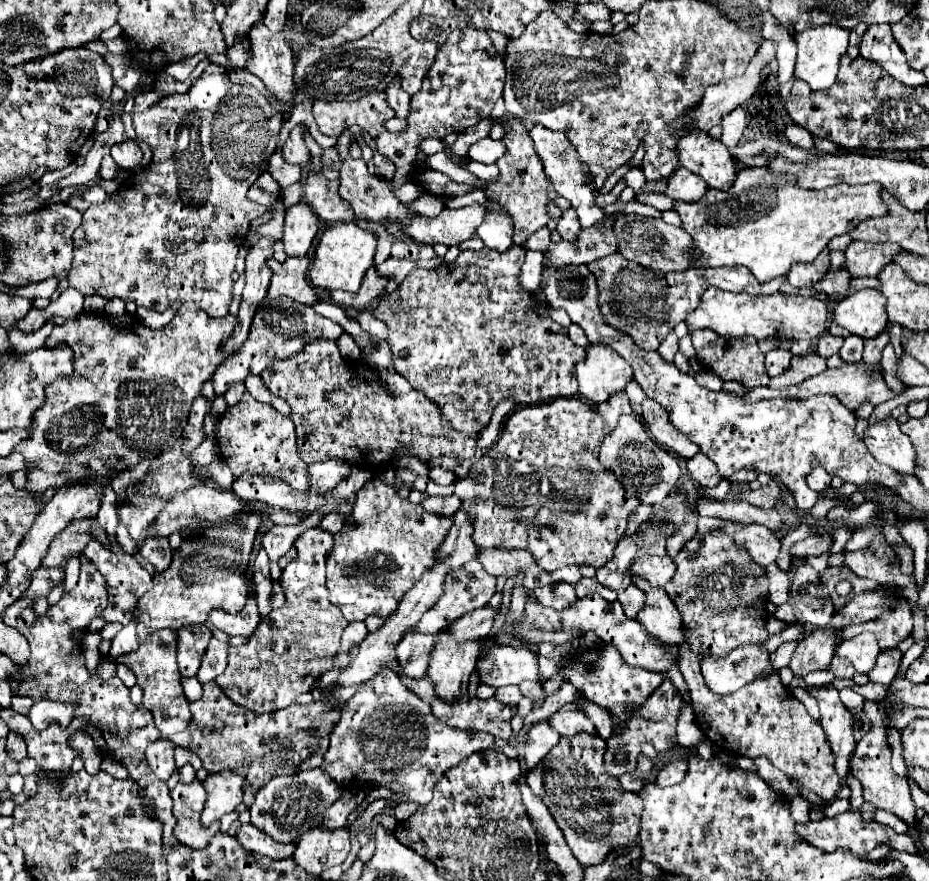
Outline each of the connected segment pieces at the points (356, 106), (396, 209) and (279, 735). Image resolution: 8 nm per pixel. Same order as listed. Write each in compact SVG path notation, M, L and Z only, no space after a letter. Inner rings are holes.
M385 92L365 94L353 102L315 100L313 118L325 136L339 136L349 126L361 126L371 138L385 132L385 120L391 120L393 108L385 102Z
M343 132L339 138L337 138L337 144L335 144L335 150L341 158L341 170L339 170L339 196L343 200L347 200L351 204L351 208L355 210L355 216L357 220L373 220L373 222L381 222L387 226L387 230L395 236L395 238L409 238L407 234L403 234L397 224L395 224L395 218L401 218L403 222L409 222L409 218L413 218L415 214L395 198L395 194L389 190L387 182L369 174L367 170L367 164L363 158L351 158L349 154L349 148L351 144L355 142L355 134L353 132Z
M209 682L203 686L203 698L191 708L199 726L217 726L223 730L223 734L213 734L209 728L199 730L203 738L199 740L197 754L203 760L203 768L207 772L235 770L239 776L245 776L243 802L251 806L255 802L255 794L275 776L295 774L297 770L313 770L323 764L323 756L329 748L329 732L341 710L327 710L329 706L331 694L325 700L315 700L307 706L293 702L293 706L273 714L245 714L241 706L233 706L233 702L225 698L225 692L215 682Z

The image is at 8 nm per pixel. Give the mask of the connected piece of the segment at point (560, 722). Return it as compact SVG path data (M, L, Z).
M555 712L549 718L549 724L561 734L561 736L573 736L579 732L587 732L587 734L599 734L595 724L589 720L589 716L585 716L583 712Z

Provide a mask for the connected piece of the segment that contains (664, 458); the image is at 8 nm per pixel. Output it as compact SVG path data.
M635 414L619 418L617 428L601 444L599 462L613 470L629 496L639 498L643 504L661 504L671 494L681 476L679 462L649 438L641 418Z

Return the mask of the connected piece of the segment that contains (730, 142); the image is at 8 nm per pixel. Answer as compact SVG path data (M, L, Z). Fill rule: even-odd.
M735 108L731 114L727 114L721 122L723 126L723 136L721 136L721 142L725 146L737 146L743 130L745 130L745 110L743 108Z

